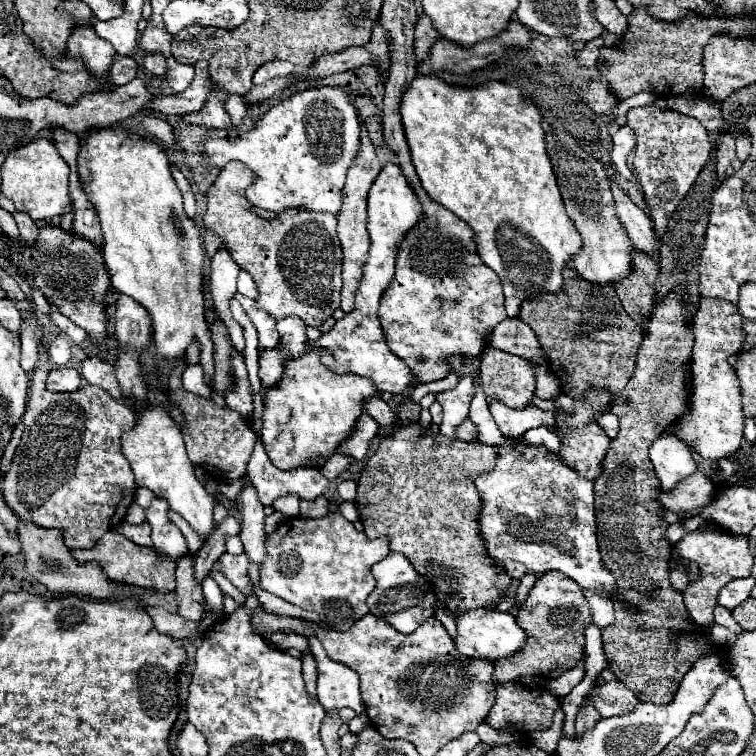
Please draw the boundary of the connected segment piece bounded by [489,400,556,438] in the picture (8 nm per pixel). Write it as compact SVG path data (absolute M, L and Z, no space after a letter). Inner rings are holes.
M493 400L489 404L489 410L491 410L499 430L509 438L519 438L527 430L540 426L553 426L556 421L553 412L542 411L533 405L523 408L523 410L516 410L505 406L499 400Z

